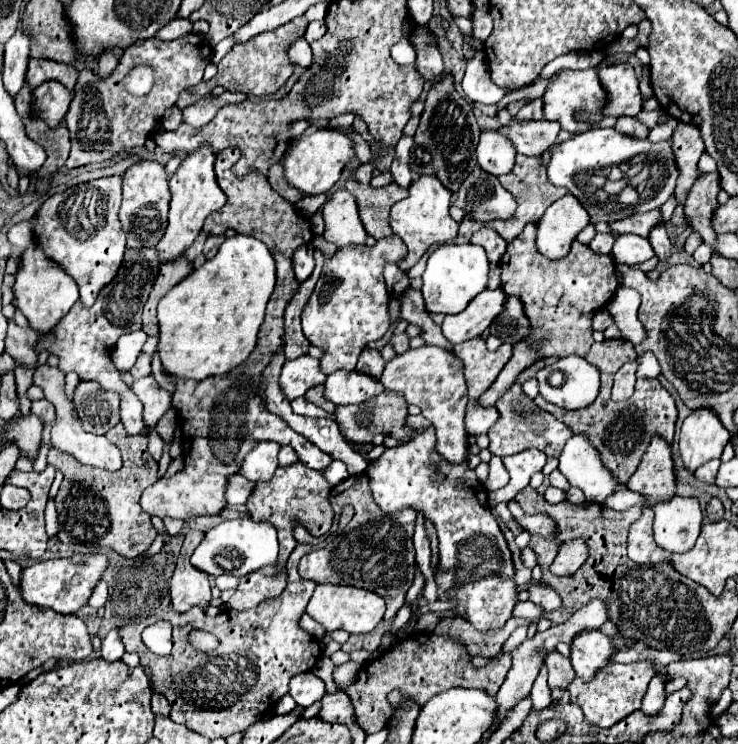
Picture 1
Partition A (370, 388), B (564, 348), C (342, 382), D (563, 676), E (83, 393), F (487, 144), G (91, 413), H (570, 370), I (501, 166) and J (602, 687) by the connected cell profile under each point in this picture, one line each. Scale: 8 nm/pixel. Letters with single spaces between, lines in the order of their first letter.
A C
B
D
E G
F I
H
J

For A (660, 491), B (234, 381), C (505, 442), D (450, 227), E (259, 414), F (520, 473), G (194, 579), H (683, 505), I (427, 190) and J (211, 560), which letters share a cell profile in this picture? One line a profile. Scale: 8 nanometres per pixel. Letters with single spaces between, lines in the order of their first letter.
A
B E
C
D I
F
G
H
J

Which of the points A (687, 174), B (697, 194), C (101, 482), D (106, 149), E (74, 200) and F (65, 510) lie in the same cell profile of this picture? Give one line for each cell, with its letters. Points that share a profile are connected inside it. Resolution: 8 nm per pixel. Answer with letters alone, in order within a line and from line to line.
A
B
C F
D
E

